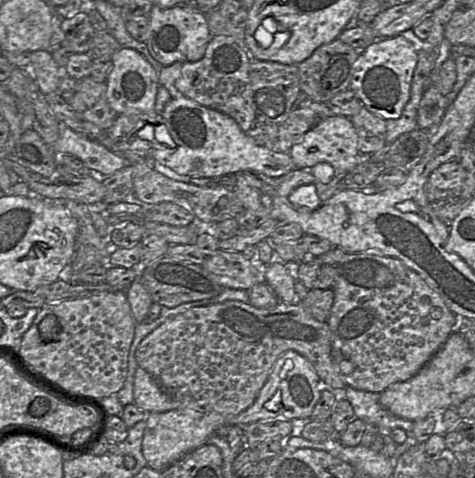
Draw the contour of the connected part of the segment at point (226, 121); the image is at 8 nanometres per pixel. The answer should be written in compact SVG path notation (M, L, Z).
M172 97L161 113L169 134L176 146L169 148L157 141L156 149L145 150L150 152L154 159L161 165L166 166L179 175L197 178L217 178L243 171L252 171L264 174L268 177L280 177L296 169L289 152L281 152L271 147L258 146L242 131L238 123L230 116L200 105L187 97Z

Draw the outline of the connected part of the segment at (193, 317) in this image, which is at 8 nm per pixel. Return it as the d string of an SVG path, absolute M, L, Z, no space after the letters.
M227 300L213 305L194 307L168 319L148 334L137 347L135 357L138 366L146 370L159 383L162 389L177 404L177 408L192 409L201 413L216 412L222 415L238 415L253 404L259 394L259 391L265 384L276 360L281 354L288 350L298 352L312 363L324 387L333 390L341 390L346 387L336 373L334 367L334 361L332 358L332 333L328 323L321 322L314 318L301 303L287 304L279 302L273 308L257 308L252 306L250 303L244 303L238 300Z

